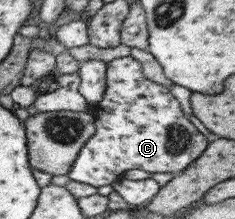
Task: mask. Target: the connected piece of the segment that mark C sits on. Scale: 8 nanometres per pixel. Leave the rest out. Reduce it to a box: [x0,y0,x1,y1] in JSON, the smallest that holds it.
[67,56,207,186]

